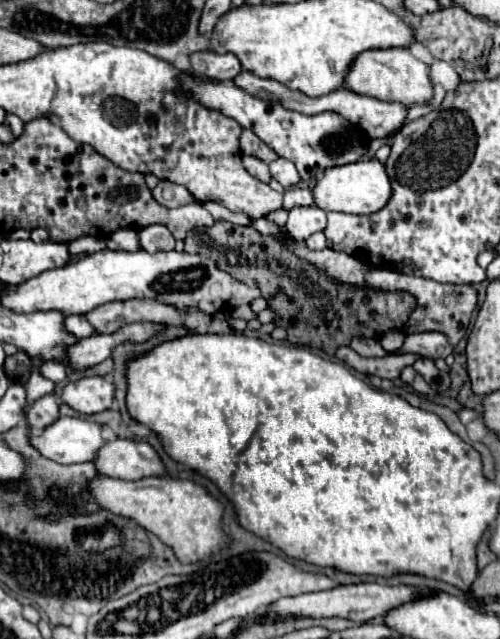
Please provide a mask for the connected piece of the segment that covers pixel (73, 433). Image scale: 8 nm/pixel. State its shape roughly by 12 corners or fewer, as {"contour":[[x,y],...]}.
{"contour":[[61,416],[31,444],[49,460],[95,460],[103,426]]}

